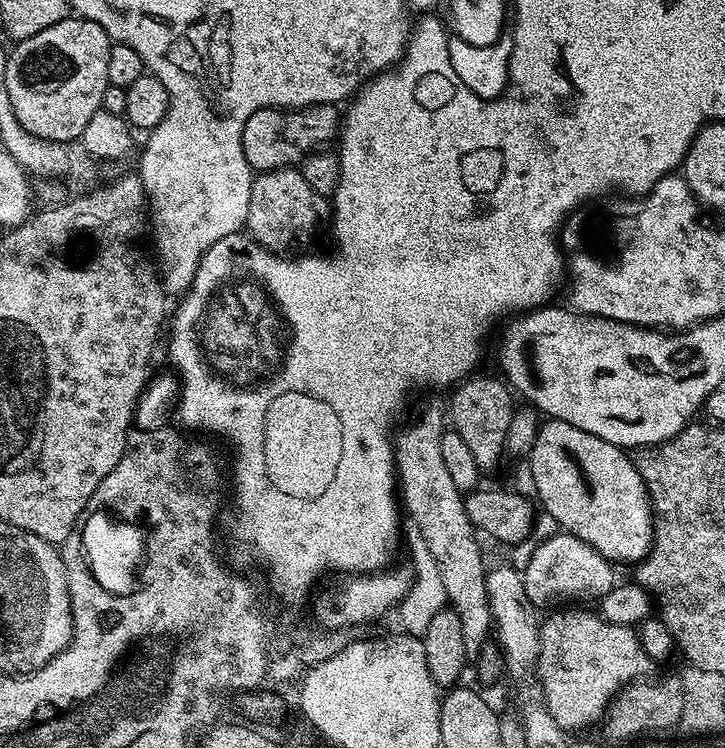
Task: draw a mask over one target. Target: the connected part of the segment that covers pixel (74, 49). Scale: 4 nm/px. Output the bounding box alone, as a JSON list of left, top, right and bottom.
[6,16,112,143]

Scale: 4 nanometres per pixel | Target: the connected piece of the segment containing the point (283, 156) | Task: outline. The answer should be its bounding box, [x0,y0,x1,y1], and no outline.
[242,104,342,173]

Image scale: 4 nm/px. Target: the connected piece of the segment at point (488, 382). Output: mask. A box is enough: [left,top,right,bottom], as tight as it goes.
[450,374,514,470]

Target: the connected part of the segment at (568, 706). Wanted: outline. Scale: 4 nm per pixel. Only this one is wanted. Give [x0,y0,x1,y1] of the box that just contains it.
[534,606,654,730]

